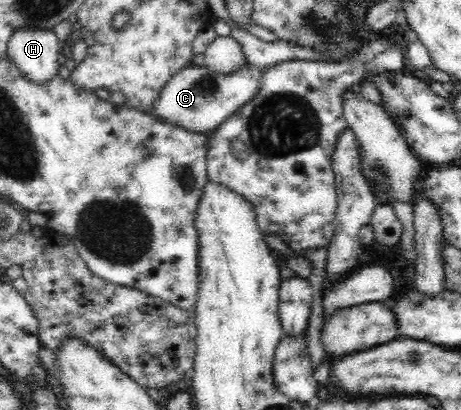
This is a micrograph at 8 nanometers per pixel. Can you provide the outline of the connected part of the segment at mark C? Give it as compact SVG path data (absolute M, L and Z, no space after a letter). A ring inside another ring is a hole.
M247 64L232 74L217 74L205 67L188 66L177 72L161 89L159 100L153 108L155 118L193 132L214 130L259 94L265 72L265 68Z

